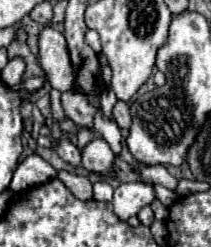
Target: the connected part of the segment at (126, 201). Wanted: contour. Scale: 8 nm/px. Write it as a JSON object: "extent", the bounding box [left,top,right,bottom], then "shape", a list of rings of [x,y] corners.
{"extent":[114,182,154,222],"shape":[[[132,182],[132,184],[120,184],[114,190],[114,214],[126,222],[128,218],[136,216],[146,204],[150,204],[154,200],[154,190],[150,184],[140,184],[140,182]]]}

